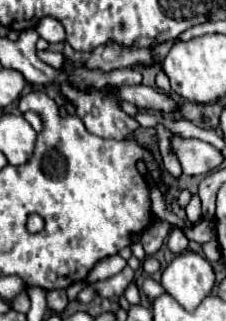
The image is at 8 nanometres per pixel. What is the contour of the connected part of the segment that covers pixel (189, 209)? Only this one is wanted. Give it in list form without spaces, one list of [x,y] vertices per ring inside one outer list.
[[[193,195],[191,203],[185,207],[185,213],[187,213],[187,219],[191,225],[195,225],[201,219],[201,201],[197,195]]]

